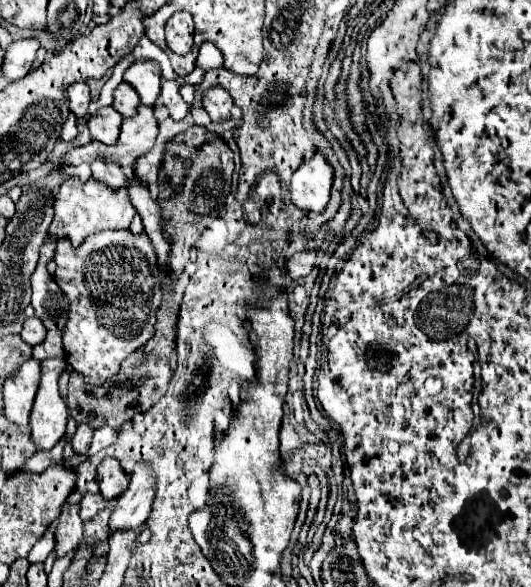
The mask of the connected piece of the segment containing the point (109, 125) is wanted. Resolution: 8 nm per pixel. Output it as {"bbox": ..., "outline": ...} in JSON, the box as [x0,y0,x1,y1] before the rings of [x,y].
{"bbox":[89,106,123,144],"outline":[[[111,106],[99,108],[91,118],[89,118],[89,132],[93,140],[99,140],[103,144],[113,144],[119,138],[119,126],[123,122],[123,116],[117,114]]]}

